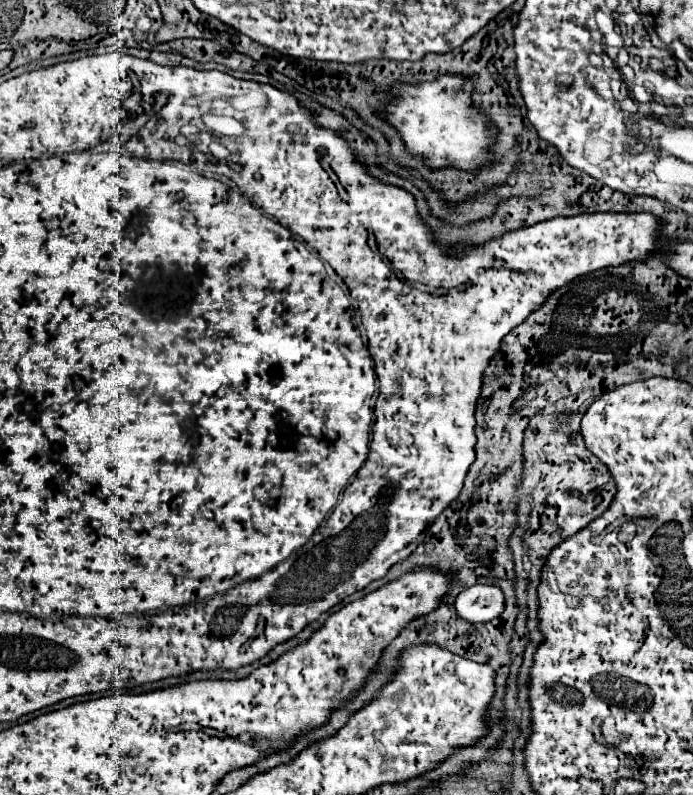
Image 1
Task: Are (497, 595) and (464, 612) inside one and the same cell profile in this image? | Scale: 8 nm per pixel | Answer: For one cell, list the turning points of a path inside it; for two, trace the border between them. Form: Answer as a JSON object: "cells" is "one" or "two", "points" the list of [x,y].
{"cells":"one","points":[[491,610]]}

